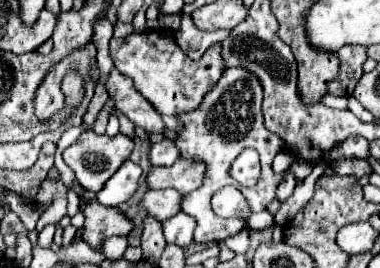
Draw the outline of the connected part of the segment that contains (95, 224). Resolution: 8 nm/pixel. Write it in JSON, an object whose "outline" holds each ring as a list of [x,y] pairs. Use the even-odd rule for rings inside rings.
{"outline":[[[75,184],[75,192],[81,197],[85,195],[86,201],[82,205],[85,214],[85,226],[81,238],[95,250],[101,252],[101,246],[111,236],[128,236],[133,230],[133,222],[125,218],[117,208],[107,208],[97,202],[95,193],[81,190],[81,186]]]}

